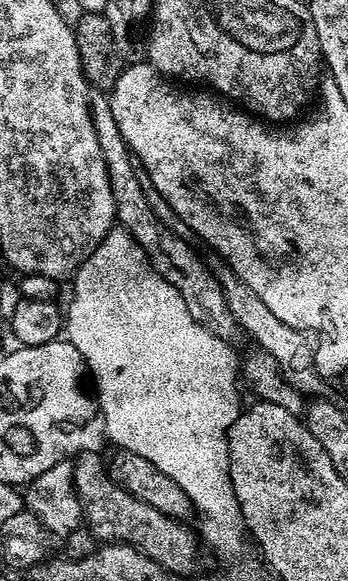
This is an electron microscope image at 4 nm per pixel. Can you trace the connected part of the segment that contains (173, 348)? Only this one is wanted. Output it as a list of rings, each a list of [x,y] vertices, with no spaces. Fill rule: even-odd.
[[[114,226],[104,235],[100,245],[82,261],[72,282],[72,301],[68,304],[68,312],[66,308],[66,339],[77,348],[78,353],[84,359],[87,371],[90,373],[90,380],[92,376],[93,382],[96,383],[94,396],[99,403],[100,413],[104,416],[107,439],[111,443],[113,440],[113,445],[116,448],[125,448],[134,454],[142,454],[142,458],[146,458],[146,462],[154,462],[154,466],[158,466],[158,470],[162,470],[162,474],[174,478],[174,482],[178,482],[178,486],[182,488],[186,498],[190,498],[195,511],[204,515],[200,520],[200,528],[198,527],[203,543],[207,547],[209,544],[214,551],[221,552],[224,556],[234,555],[236,547],[240,544],[240,535],[245,535],[246,525],[244,517],[240,515],[238,498],[232,489],[232,479],[228,469],[228,431],[232,429],[232,424],[242,411],[241,405],[236,405],[238,358],[236,362],[236,356],[232,353],[233,345],[229,341],[215,336],[209,328],[204,328],[198,322],[194,322],[194,318],[190,318],[190,310],[186,310],[186,302],[182,302],[182,294],[178,294],[178,290],[174,290],[174,286],[170,286],[170,282],[166,282],[155,272],[152,263],[142,250],[142,246],[134,244],[132,236],[125,232],[123,227]]]

